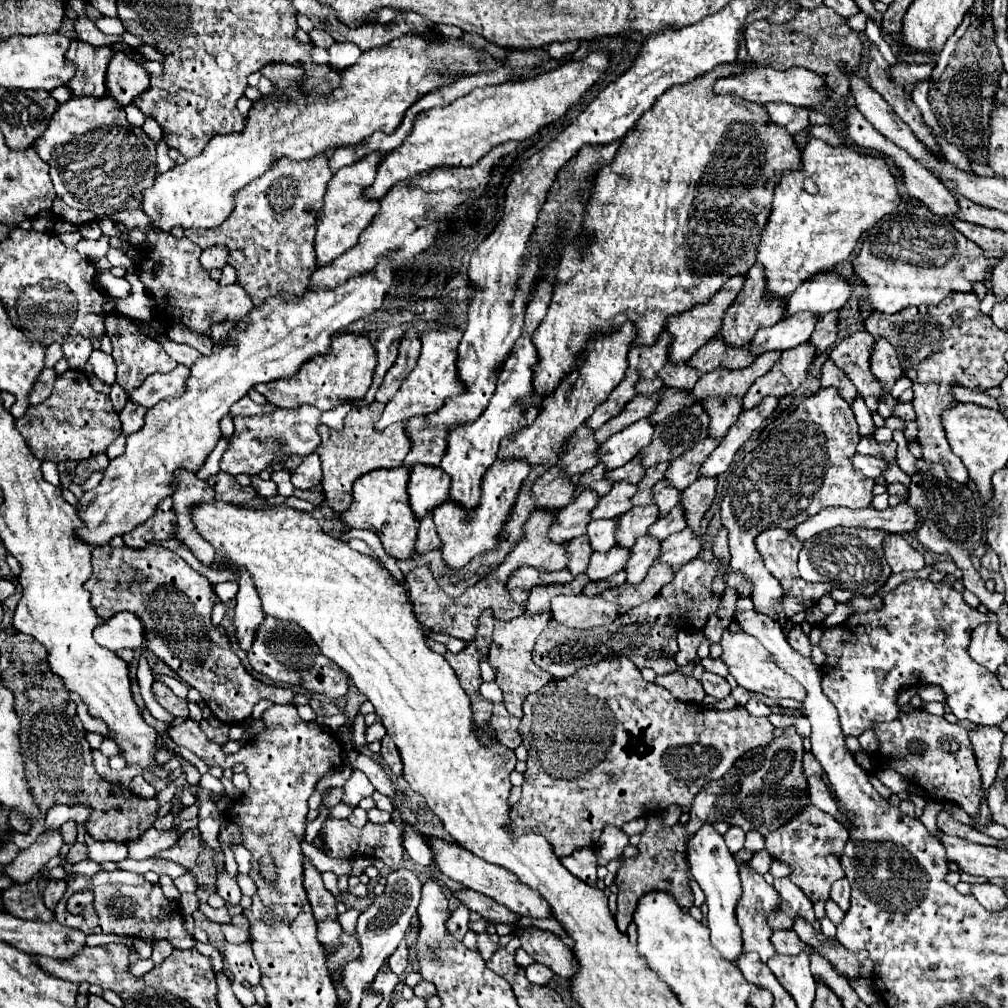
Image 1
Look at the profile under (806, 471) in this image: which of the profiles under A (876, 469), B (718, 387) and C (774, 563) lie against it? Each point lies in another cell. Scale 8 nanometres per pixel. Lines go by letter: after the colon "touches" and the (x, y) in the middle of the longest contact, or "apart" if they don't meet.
A: touches (860, 469)
B: apart
C: touches (763, 558)

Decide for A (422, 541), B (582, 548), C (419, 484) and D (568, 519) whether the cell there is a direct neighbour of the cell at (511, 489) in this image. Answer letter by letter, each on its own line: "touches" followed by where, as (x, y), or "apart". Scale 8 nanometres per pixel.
A: touches (436, 531)
B: apart
C: touches (439, 506)
D: apart

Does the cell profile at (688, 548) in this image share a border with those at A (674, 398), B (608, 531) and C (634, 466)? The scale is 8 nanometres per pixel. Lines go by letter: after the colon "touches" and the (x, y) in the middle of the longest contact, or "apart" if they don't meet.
A: apart
B: apart
C: apart

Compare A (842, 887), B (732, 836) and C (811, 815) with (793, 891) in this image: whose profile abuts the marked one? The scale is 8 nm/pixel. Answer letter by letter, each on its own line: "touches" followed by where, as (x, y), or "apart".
A: apart
B: apart
C: touches (801, 890)

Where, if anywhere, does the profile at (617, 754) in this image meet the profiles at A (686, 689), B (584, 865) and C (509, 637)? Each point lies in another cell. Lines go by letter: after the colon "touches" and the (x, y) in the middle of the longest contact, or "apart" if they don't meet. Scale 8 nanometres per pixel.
A: touches (675, 697)
B: touches (575, 850)
C: touches (532, 693)

